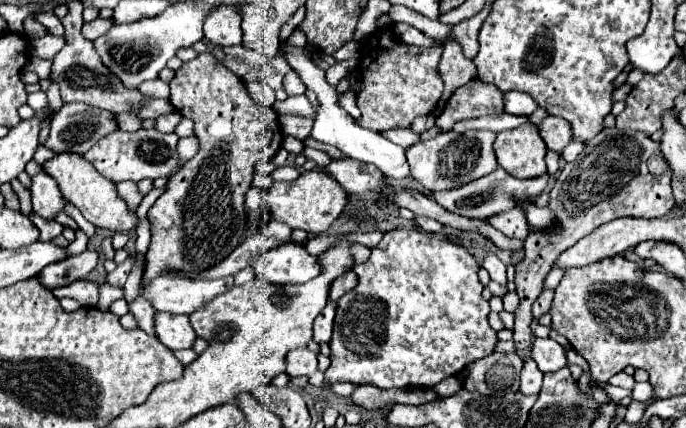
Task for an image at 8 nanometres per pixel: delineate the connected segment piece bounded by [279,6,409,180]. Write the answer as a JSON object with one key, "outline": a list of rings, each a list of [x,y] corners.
{"outline":[[[301,6],[283,26],[281,26],[281,32],[279,32],[279,52],[281,56],[289,62],[291,70],[297,72],[297,76],[301,78],[301,82],[307,86],[305,90],[305,96],[307,100],[311,102],[313,110],[315,110],[315,124],[313,124],[313,132],[311,136],[319,142],[325,142],[325,144],[331,144],[335,148],[339,148],[341,152],[345,152],[349,158],[355,158],[355,160],[361,160],[361,162],[367,162],[367,164],[373,164],[377,166],[385,176],[393,178],[393,180],[403,180],[409,176],[409,166],[407,166],[407,160],[405,160],[405,150],[393,142],[389,142],[387,138],[383,138],[381,134],[373,132],[373,130],[365,130],[357,124],[357,120],[353,120],[345,108],[339,104],[339,94],[335,90],[335,86],[327,84],[325,80],[325,72],[309,58],[303,54],[303,48],[299,46],[293,46],[289,42],[289,36],[293,34],[293,30],[301,24],[301,20],[305,18],[305,6]]]}

